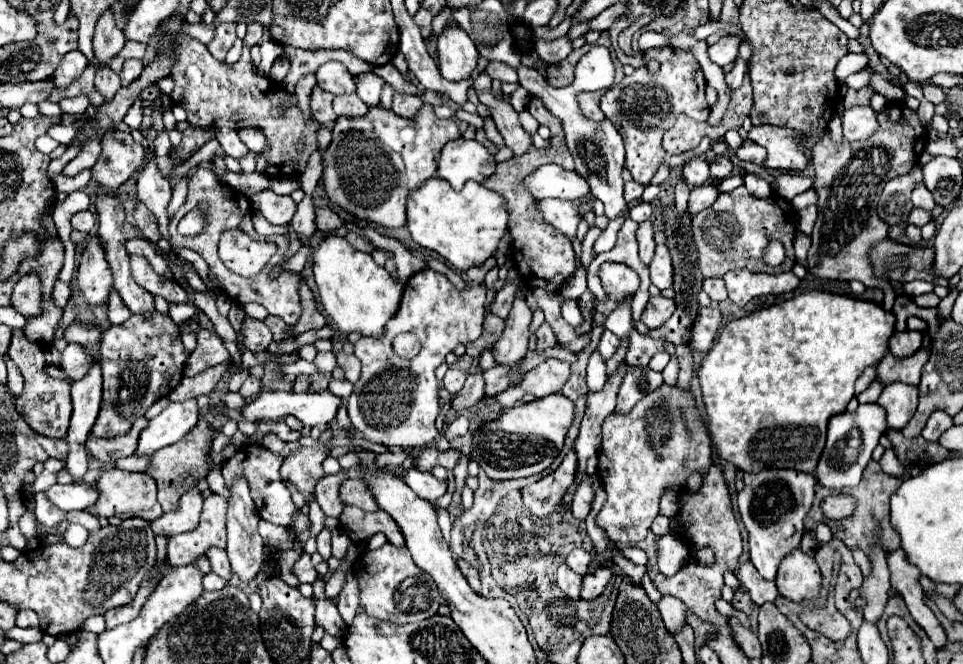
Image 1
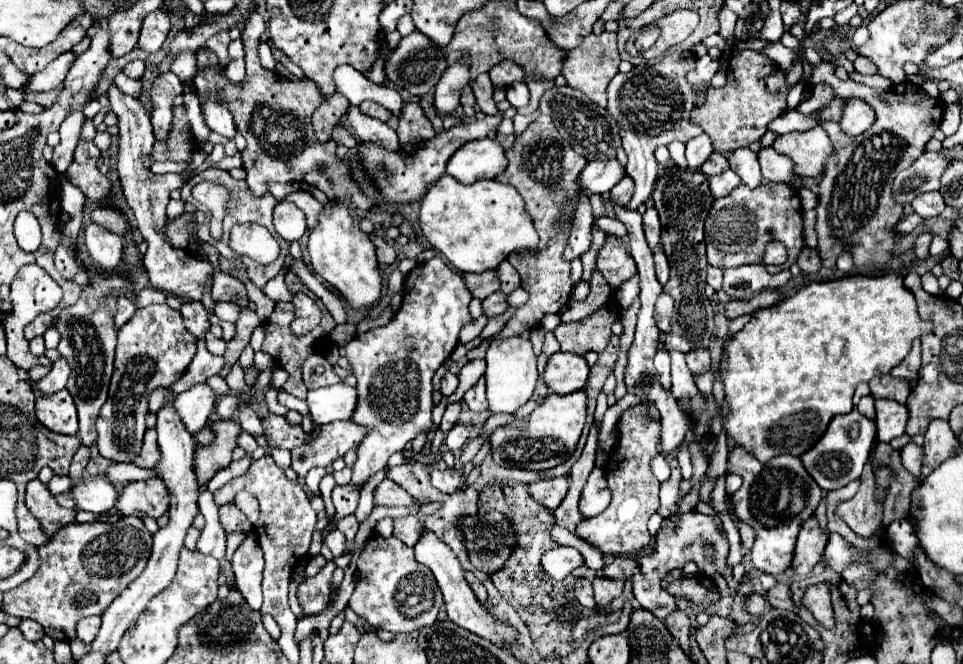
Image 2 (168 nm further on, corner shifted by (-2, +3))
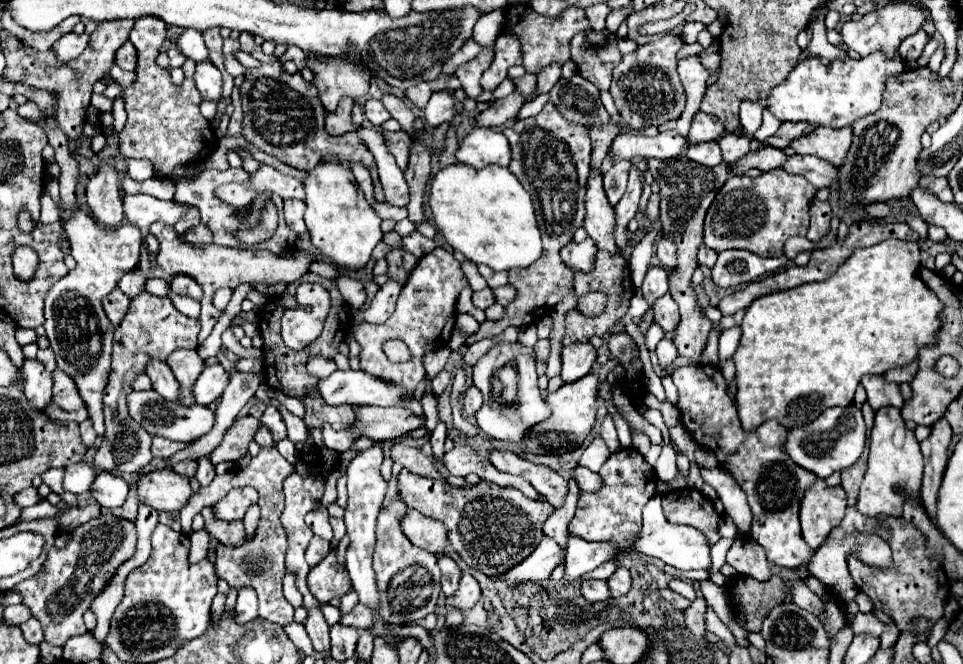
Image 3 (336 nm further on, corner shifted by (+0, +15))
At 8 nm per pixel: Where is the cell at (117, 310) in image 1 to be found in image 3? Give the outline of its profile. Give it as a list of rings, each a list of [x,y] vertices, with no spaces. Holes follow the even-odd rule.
[[[118,288],[102,300],[104,312],[106,312],[106,316],[108,316],[108,320],[112,322],[114,328],[116,328],[116,326],[122,322],[122,318],[126,316],[128,304],[130,304],[130,298],[128,298],[122,290],[118,290]]]

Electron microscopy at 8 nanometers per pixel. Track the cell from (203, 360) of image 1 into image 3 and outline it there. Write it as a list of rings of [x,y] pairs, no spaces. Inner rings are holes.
[[[174,276],[170,282],[170,288],[176,294],[184,294],[184,296],[192,296],[196,300],[202,300],[200,284],[196,284],[196,280],[192,280],[192,276]]]

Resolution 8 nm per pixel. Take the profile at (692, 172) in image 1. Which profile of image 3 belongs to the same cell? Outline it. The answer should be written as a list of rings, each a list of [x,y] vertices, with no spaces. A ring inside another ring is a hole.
[[[698,112],[692,120],[692,128],[690,128],[690,142],[698,144],[698,142],[710,142],[710,140],[718,140],[720,136],[724,136],[724,126],[720,124],[720,120],[716,120],[716,116],[710,116],[706,112]]]

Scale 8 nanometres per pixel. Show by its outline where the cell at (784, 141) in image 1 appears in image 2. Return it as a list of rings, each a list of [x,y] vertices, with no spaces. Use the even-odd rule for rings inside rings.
[[[822,126],[806,132],[788,132],[776,136],[772,148],[794,162],[798,176],[818,176],[824,172],[824,160],[832,154],[832,144]]]

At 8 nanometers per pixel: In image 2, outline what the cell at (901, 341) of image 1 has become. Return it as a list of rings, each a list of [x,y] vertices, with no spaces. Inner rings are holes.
[[[914,340],[912,350],[908,352],[908,356],[902,360],[902,364],[898,364],[890,374],[896,378],[906,378],[906,380],[914,380],[916,374],[920,370],[920,340]]]

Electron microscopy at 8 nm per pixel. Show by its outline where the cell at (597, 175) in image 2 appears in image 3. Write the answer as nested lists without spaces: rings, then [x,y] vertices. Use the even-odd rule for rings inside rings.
[[[660,132],[652,138],[644,136],[644,134],[620,134],[614,138],[612,146],[610,146],[610,156],[614,160],[624,158],[624,160],[632,160],[636,156],[648,160],[648,158],[658,158],[658,160],[666,160],[666,158],[674,158],[680,156],[686,148],[688,148],[688,138],[680,136],[680,132]]]

